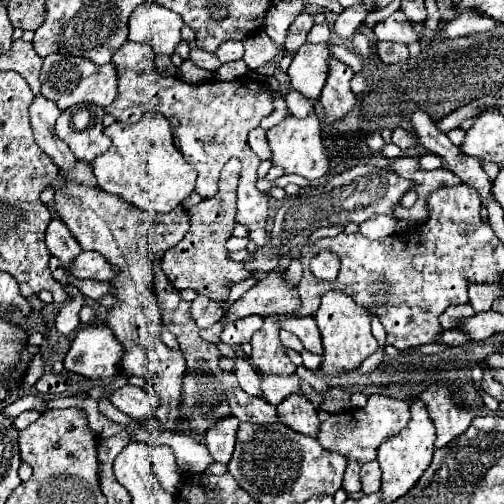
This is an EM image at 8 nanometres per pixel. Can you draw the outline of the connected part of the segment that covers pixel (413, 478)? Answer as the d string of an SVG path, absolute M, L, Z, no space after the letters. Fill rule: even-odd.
M412 400L410 404L410 422L398 436L388 436L380 448L378 448L378 462L382 468L382 492L384 492L384 502L392 502L400 496L404 496L422 476L422 472L428 468L434 452L434 424L430 420L430 414L426 412L426 406L422 400Z

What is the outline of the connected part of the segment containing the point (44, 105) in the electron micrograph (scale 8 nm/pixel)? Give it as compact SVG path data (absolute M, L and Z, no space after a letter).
M38 94L38 96L34 96L34 100L32 100L32 104L30 104L28 110L30 110L32 132L34 132L34 138L36 138L38 146L50 158L54 158L54 162L60 168L72 168L72 164L76 160L74 154L54 134L54 124L56 124L56 118L60 116L60 110L56 108L56 104L50 102L50 100L46 100L42 94Z

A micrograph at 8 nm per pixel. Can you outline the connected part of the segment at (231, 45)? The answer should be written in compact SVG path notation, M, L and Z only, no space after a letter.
M226 42L226 44L220 44L214 54L218 56L220 62L232 62L244 56L244 46L242 42Z

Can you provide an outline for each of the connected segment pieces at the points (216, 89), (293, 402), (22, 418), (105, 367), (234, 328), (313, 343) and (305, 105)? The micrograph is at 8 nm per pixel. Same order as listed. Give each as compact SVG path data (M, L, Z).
M126 42L118 52L114 52L112 64L118 72L118 96L104 112L112 114L118 122L138 122L150 110L164 114L172 124L176 148L198 172L196 192L202 198L212 198L216 195L222 166L236 156L242 162L237 189L236 221L250 228L250 238L258 246L268 244L270 238L266 236L266 230L262 226L266 224L268 198L254 186L260 158L248 146L246 136L252 128L260 124L264 116L274 110L272 96L280 94L246 78L232 82L214 80L202 84L188 84L177 76L160 76L154 66L154 52L150 44Z
M302 394L286 396L286 400L282 400L282 404L278 404L276 408L278 408L280 422L290 426L294 432L300 432L306 436L318 434L318 426L320 426L318 410L306 396Z
M26 410L26 412L22 412L22 414L14 420L14 428L16 428L16 430L24 430L24 428L30 426L34 420L38 420L38 416L40 416L40 412Z
M106 324L82 326L66 352L64 368L88 378L108 378L120 370L122 346Z
M248 316L242 320L236 320L234 324L228 324L222 334L220 340L230 344L230 346L240 346L244 342L250 342L252 334L262 326L262 318L260 316Z
M282 316L282 328L292 332L294 336L298 336L304 344L304 348L312 354L322 354L322 340L318 336L318 326L314 324L312 316Z
M296 90L286 96L286 104L288 104L290 112L292 112L296 118L304 118L304 116L308 116L310 112L314 112L312 100L310 100L310 98L304 98L304 96L302 96L300 92L296 92Z

